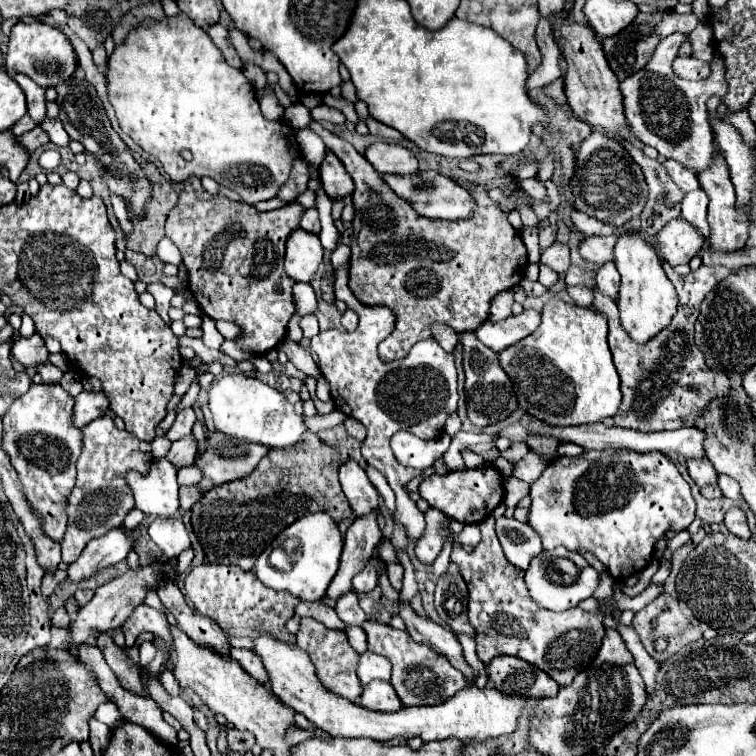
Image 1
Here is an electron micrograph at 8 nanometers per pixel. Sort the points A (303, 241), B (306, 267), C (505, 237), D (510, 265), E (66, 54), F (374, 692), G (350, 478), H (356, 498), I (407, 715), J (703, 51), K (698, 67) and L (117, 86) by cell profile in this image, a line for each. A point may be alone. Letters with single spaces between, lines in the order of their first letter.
A B
C D
E
F
G H
I
J
K
L

